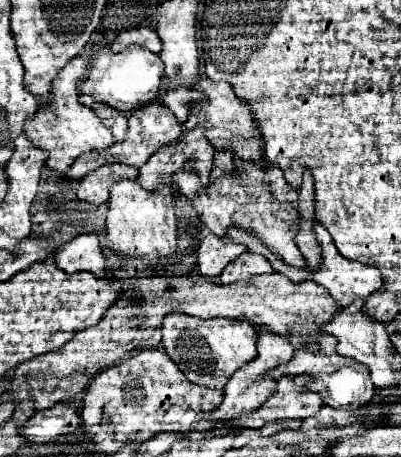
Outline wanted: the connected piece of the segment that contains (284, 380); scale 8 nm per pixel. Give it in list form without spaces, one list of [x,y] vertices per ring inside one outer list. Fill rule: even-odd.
[[[297,375],[297,377],[281,377],[277,383],[277,393],[261,405],[261,409],[255,409],[253,413],[245,417],[237,417],[237,421],[231,421],[235,427],[251,427],[259,429],[269,421],[277,419],[293,419],[293,417],[311,417],[319,411],[323,405],[321,397],[305,387],[307,377]]]

